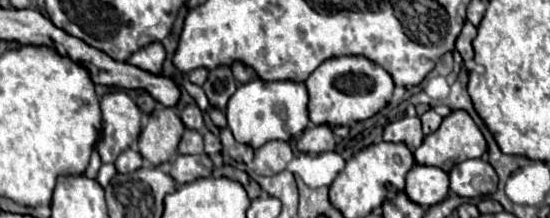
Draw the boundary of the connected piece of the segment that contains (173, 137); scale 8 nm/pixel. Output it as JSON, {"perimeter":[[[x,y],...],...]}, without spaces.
{"perimeter":[[[149,115],[147,125],[139,135],[139,153],[145,161],[159,165],[177,153],[185,125],[175,115]]]}

